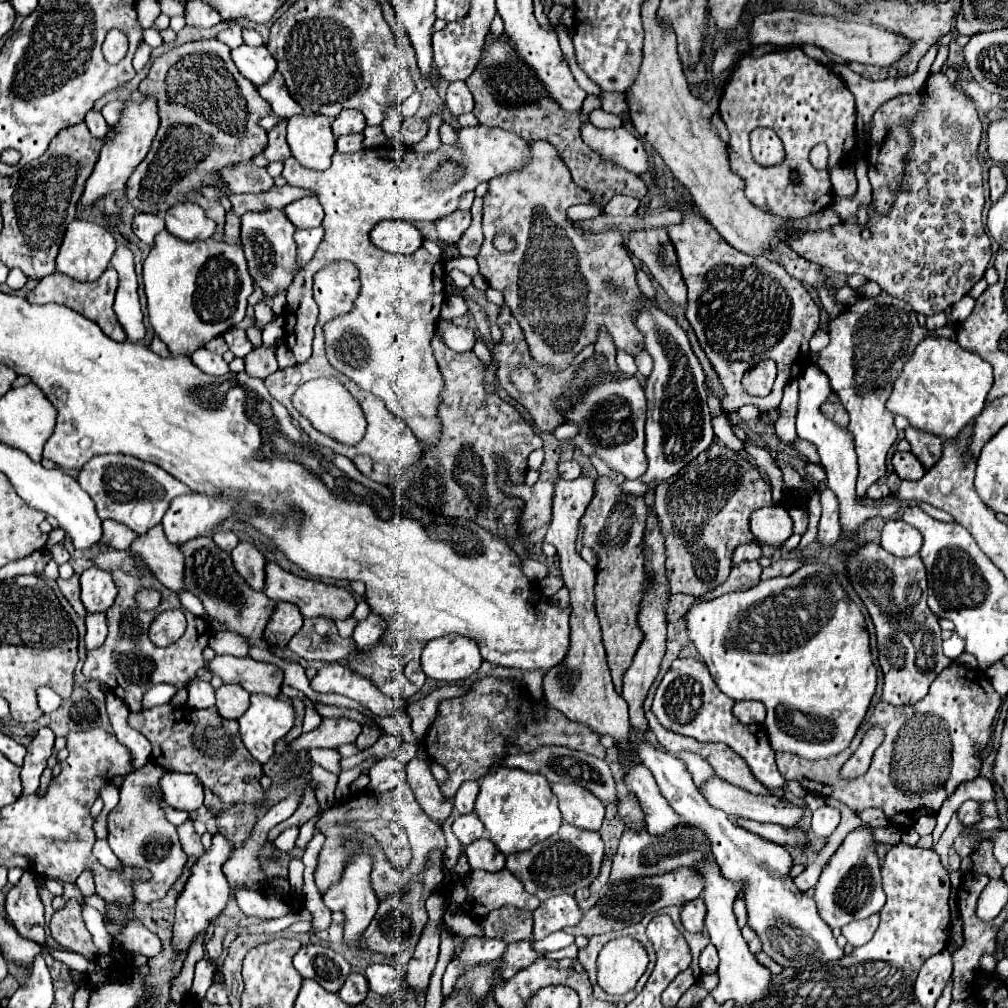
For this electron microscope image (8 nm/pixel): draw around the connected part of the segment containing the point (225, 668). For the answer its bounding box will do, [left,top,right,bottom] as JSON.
[200,656,284,696]

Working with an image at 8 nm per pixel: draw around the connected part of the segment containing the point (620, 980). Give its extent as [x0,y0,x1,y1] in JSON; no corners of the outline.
[598,936,648,994]

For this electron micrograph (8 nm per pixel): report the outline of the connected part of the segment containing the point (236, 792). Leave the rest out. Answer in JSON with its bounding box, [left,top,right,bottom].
[128,704,264,804]

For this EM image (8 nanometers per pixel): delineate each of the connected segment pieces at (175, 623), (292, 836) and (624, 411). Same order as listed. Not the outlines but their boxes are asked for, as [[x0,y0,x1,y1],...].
[[150,610,186,646],[274,828,298,852],[566,358,646,480]]

